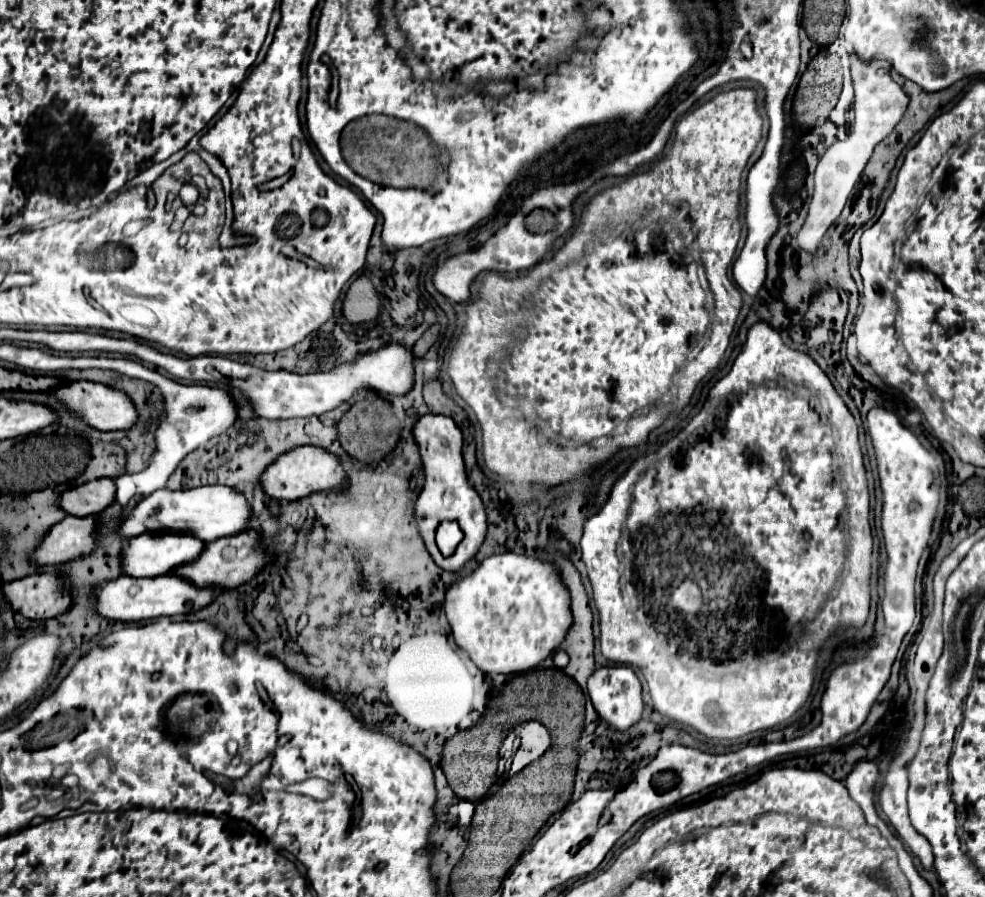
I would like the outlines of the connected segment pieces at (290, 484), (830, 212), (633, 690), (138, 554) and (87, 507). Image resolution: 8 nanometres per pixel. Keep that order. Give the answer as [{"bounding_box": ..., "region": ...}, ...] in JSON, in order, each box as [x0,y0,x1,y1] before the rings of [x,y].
[{"bounding_box":[260,447,346,501],"region":[[[296,447],[282,453],[268,469],[260,475],[264,493],[274,501],[296,501],[306,497],[310,491],[322,491],[326,487],[346,487],[346,475],[342,475],[340,459],[326,449],[318,447]]]},{"bounding_box":[796,48,908,255],"region":[[[853,48],[849,51],[851,57],[850,69],[852,69],[852,81],[854,81],[854,109],[856,109],[856,125],[852,135],[846,141],[836,141],[820,159],[816,167],[816,187],[814,197],[810,201],[810,211],[806,217],[806,223],[802,225],[796,241],[802,251],[816,255],[820,251],[822,239],[826,231],[832,227],[832,223],[840,217],[842,209],[846,207],[848,199],[852,197],[866,163],[870,161],[874,147],[884,141],[894,127],[900,123],[906,107],[908,97],[902,91],[898,83],[890,77],[890,63],[886,61],[862,61]]]},{"bounding_box":[587,665,642,731],"region":[[[618,665],[618,667],[600,667],[596,669],[587,681],[587,694],[594,703],[594,709],[598,711],[598,715],[614,729],[624,731],[626,727],[632,727],[640,717],[642,717],[642,687],[640,681],[636,677],[636,673],[626,667],[626,665]]]},{"bounding_box":[122,533,204,577],"region":[[[146,533],[138,535],[134,539],[128,539],[122,553],[122,571],[130,577],[158,577],[170,573],[174,567],[180,567],[182,563],[188,563],[198,557],[198,551],[202,551],[204,543],[198,543],[192,535],[166,535],[166,533]]]},{"bounding_box":[56,477,116,517],"region":[[[104,477],[104,479],[88,481],[84,485],[66,489],[56,499],[56,505],[68,515],[86,517],[86,515],[100,513],[104,507],[112,505],[114,499],[116,499],[116,485],[112,479]]]}]

